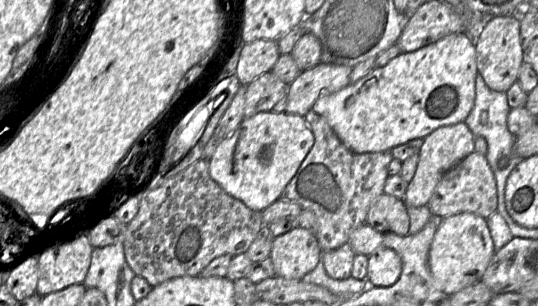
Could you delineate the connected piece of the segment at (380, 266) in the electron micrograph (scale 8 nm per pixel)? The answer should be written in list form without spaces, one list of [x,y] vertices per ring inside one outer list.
[[[379,248],[368,256],[367,280],[370,286],[390,287],[402,272],[402,260],[390,248]]]

